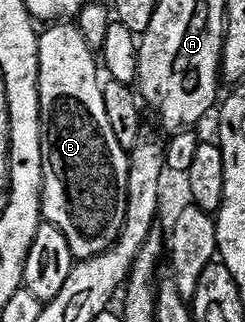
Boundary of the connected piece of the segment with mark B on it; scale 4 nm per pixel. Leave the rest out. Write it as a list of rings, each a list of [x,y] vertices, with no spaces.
[[[53,21],[49,27],[37,36],[37,104],[39,105],[39,117],[41,118],[41,218],[44,222],[55,225],[63,237],[67,237],[67,245],[71,249],[74,260],[86,259],[92,255],[98,255],[109,250],[109,246],[117,240],[121,234],[123,217],[127,209],[127,169],[129,157],[124,149],[115,141],[115,133],[111,133],[111,124],[107,122],[107,109],[103,109],[102,80],[97,80],[99,75],[99,63],[95,58],[94,48],[83,41],[83,33],[73,21]]]

